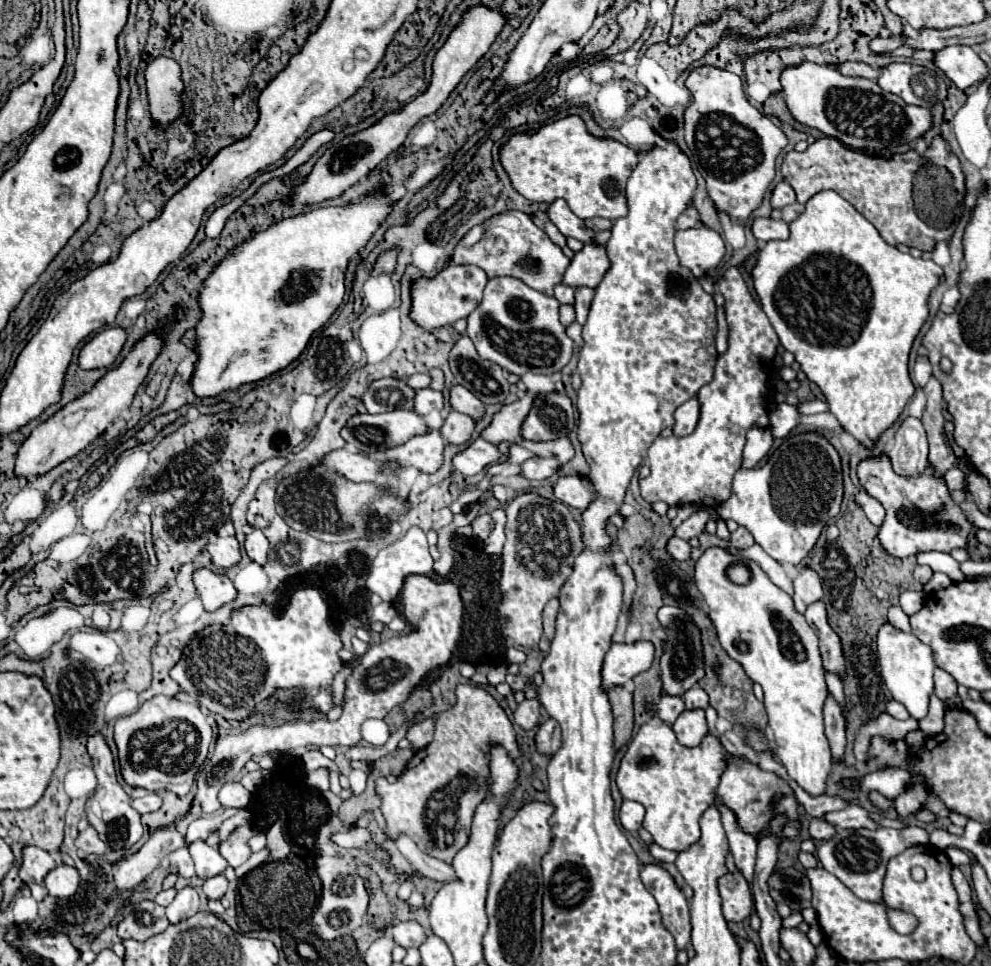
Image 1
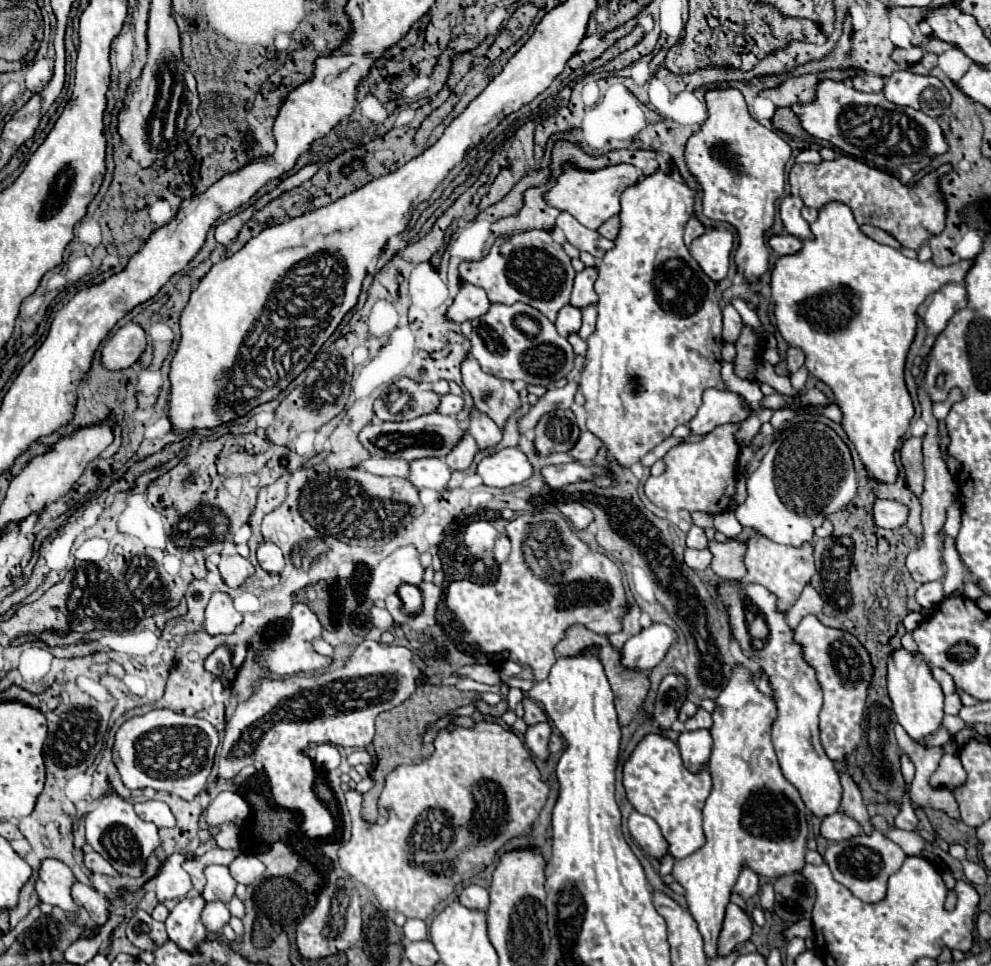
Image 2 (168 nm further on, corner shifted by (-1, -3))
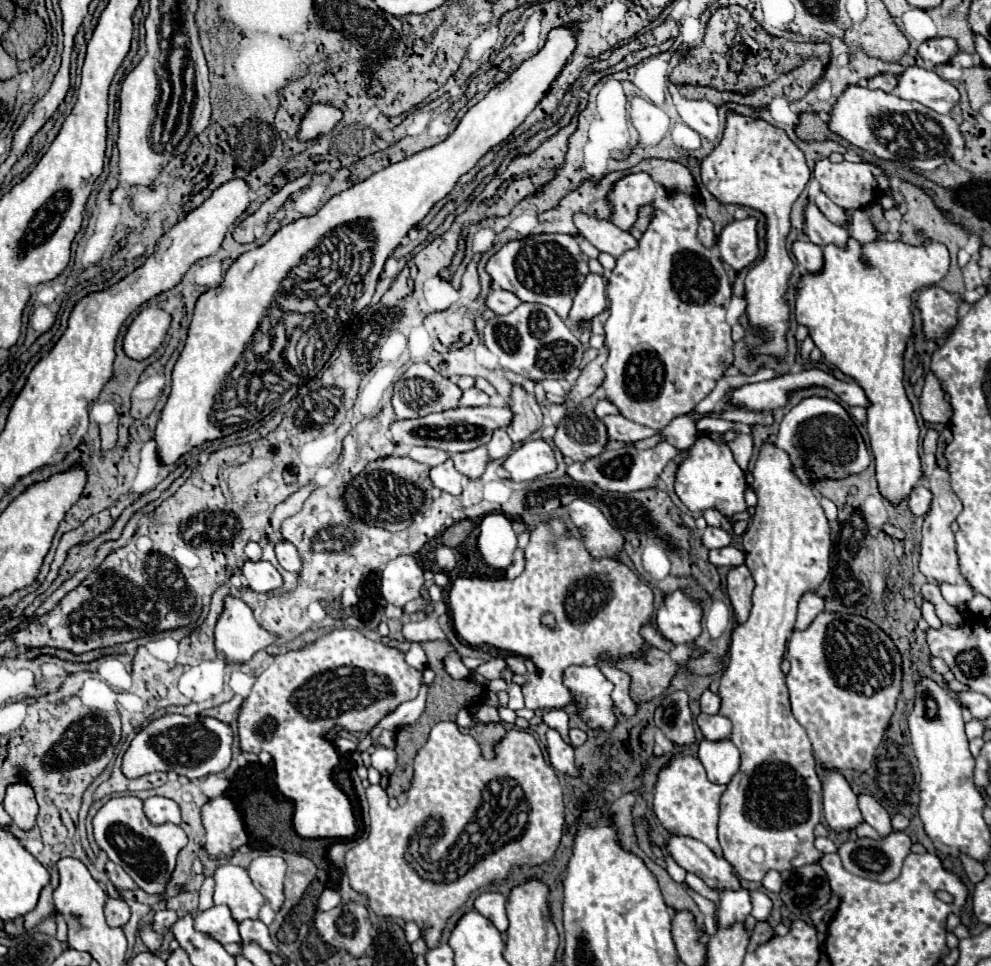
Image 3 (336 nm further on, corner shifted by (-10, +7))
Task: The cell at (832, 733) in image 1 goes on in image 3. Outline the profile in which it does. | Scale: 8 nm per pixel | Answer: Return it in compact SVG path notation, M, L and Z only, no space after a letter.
M860 794L858 796L858 808L862 812L864 822L868 822L880 836L886 836L892 832L892 824L890 824L890 816L888 812L874 800L874 796L870 794Z

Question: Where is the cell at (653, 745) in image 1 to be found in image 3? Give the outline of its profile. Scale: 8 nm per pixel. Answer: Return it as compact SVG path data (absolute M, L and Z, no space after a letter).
M684 752L674 754L666 766L660 768L654 784L654 814L660 824L674 834L684 834L696 838L710 846L716 856L722 856L718 840L716 840L716 824L718 824L718 800L724 792L724 784L712 784L706 778L706 772L696 756L686 756Z

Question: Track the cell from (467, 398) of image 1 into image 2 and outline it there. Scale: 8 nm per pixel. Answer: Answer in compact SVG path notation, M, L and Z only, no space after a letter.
M475 410L471 414L469 420L469 434L475 438L479 450L487 450L493 448L501 442L501 430L495 426L495 422L491 422L491 418L487 418L483 412Z

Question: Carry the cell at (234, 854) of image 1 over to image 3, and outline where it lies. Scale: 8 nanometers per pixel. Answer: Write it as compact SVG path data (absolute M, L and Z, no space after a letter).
M270 854L256 856L248 866L248 874L254 886L262 892L264 898L270 900L274 910L278 910L284 902L284 894L282 894L284 872L286 872L284 858L270 856Z

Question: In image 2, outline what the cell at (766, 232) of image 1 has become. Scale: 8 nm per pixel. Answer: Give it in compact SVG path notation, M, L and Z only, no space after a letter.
M791 234L787 236L771 236L769 246L779 254L779 256L789 256L789 254L797 254L803 248L803 242L799 238L791 238Z

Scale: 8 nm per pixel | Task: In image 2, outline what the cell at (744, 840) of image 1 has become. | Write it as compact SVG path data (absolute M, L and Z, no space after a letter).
M743 868L741 876L735 882L735 886L733 886L731 892L739 894L743 900L749 900L753 894L759 892L759 878L757 878L757 874L751 872L751 870L747 870L747 868Z

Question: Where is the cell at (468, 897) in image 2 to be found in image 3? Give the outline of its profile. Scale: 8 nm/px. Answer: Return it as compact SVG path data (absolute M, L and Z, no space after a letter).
M482 892L476 900L474 900L474 908L486 916L488 920L494 922L494 926L504 934L508 928L508 918L506 918L506 910L504 910L506 898L500 892Z

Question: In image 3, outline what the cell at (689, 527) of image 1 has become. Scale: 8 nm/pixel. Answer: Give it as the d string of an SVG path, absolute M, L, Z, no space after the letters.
M706 526L706 530L702 532L702 544L712 550L712 548L724 548L730 544L730 534L722 528L714 528L714 526Z

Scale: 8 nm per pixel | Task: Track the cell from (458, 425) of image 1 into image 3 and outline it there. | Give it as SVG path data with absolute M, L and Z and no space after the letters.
M474 448L474 450L462 452L462 454L454 454L452 460L454 460L454 466L462 474L466 474L468 478L480 478L484 468L486 468L486 462L488 462L488 450L486 448Z

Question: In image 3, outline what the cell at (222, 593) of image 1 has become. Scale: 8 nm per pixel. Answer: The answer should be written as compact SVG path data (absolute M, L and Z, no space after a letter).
M226 596L224 598L224 610L216 622L216 630L214 630L214 636L216 636L216 650L224 654L224 658L228 662L246 662L250 660L258 650L266 648L268 644L276 642L276 636L266 632L254 618L254 612L250 610L248 604L244 604L240 598L234 598L234 596Z

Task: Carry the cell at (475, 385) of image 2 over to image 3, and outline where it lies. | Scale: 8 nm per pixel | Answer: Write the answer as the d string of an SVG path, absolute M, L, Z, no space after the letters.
M514 384L508 400L508 408L512 408L512 424L508 424L506 432L512 442L524 442L532 432L536 432L542 424L542 414L536 398L524 388Z

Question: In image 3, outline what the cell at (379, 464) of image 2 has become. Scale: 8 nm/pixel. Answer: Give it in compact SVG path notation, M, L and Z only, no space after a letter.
M416 446L416 448L412 448L406 456L408 456L410 460L414 460L414 462L428 464L428 466L438 466L438 464L442 464L444 460L450 458L448 452L442 452L442 450L436 450L436 448L426 448L426 446L424 446L424 448Z

